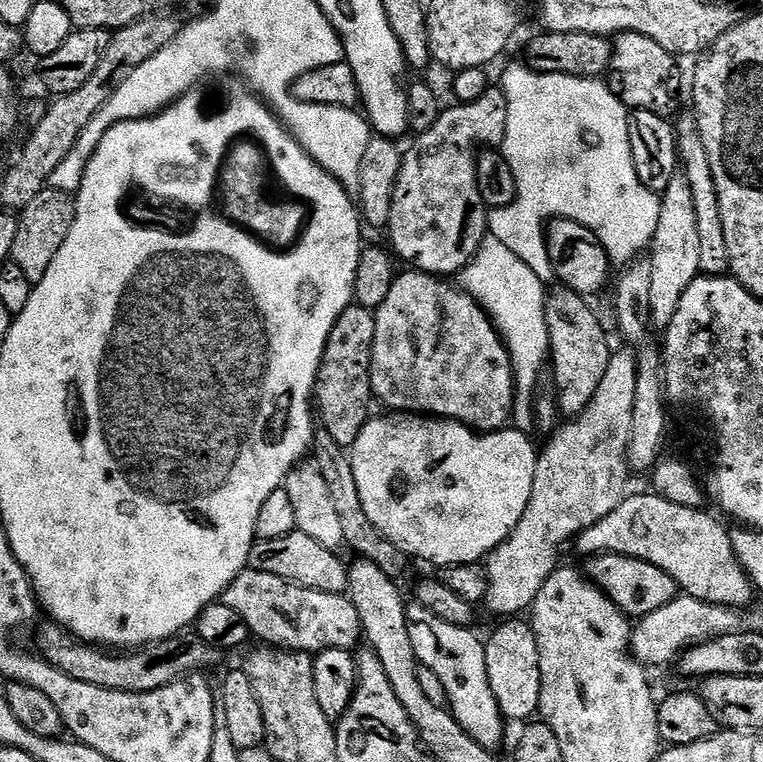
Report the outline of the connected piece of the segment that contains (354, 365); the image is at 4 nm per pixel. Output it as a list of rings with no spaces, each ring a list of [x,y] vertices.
[[[354,302],[336,319],[336,325],[328,346],[324,351],[324,362],[320,367],[318,381],[318,412],[324,415],[324,424],[333,441],[345,441],[355,445],[360,431],[368,425],[372,412],[372,368],[374,372],[374,353],[376,351],[376,315],[365,304]]]

